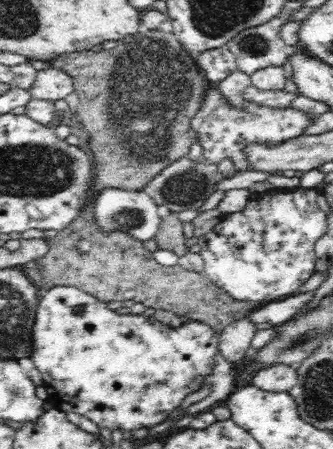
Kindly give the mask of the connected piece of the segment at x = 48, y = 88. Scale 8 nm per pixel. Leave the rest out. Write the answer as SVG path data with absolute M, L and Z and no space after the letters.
M51 65L49 68L36 70L35 82L29 91L35 99L61 100L74 91L73 77Z

